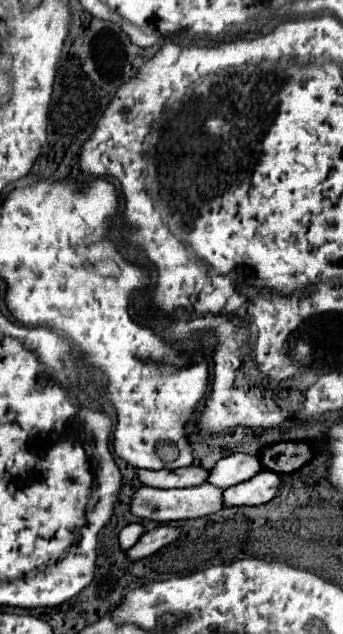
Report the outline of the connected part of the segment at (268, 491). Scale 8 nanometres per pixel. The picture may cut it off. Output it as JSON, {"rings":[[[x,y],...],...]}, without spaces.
{"rings":[[[260,471],[254,475],[254,479],[248,479],[246,483],[238,483],[234,487],[224,489],[222,499],[224,507],[234,505],[262,505],[276,497],[276,493],[282,487],[282,479],[274,471]]]}

